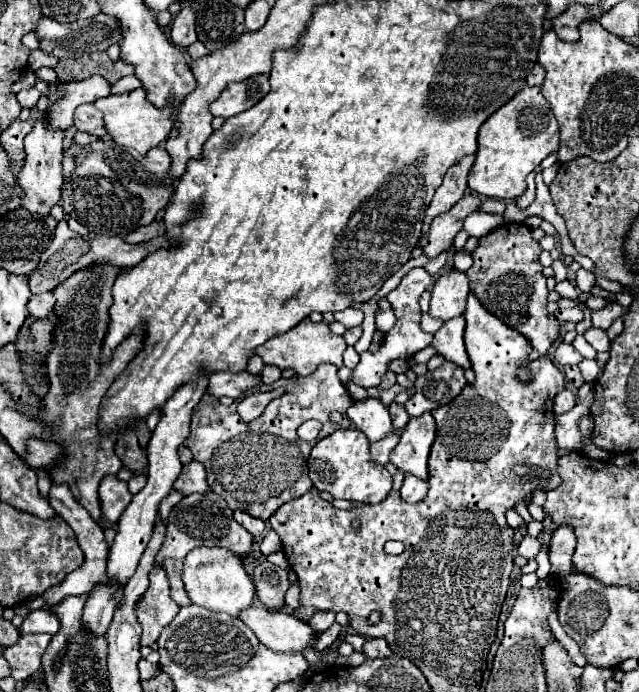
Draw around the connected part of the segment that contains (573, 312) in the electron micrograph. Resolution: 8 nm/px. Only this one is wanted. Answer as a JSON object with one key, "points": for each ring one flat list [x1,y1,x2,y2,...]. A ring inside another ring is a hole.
{"points":[[573,307,573,309,557,309,555,311,555,317,563,323,563,321,573,321,573,323,579,323,583,319,583,311,579,307]]}

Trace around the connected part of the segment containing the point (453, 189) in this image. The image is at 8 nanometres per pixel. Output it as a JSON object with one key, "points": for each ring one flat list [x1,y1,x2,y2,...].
{"points":[[473,155,465,157,459,165,451,167,445,173,445,179,443,179,441,187,435,191,435,195,431,199,431,205,427,207,427,215,423,219,423,235,429,231,429,225,437,215,449,211,463,197,463,193,467,189,467,175,471,171,471,165,473,165]]}

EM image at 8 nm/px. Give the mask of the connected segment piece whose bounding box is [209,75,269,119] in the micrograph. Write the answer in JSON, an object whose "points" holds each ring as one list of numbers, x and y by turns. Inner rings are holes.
{"points":[[259,75,251,77,249,81,231,83,219,95,219,99,209,105,209,111,213,113,213,117,223,117,223,119,233,117,253,107,257,101,261,101,261,97,265,97,267,91,269,91,269,75]]}

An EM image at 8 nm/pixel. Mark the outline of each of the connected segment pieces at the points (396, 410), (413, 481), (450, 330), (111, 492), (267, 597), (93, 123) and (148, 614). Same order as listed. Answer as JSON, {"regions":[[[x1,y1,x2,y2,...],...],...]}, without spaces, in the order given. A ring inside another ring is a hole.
{"regions":[[[391,403,389,413,391,413,391,419,393,419,393,427,395,427,397,431,401,431,401,429,407,425,407,421,409,421,409,415,407,415,405,407,401,407,401,405,397,405,397,403]],[[405,475,405,481,403,481,403,487,401,487,401,497,403,501,407,503,419,503,427,497,427,491,429,491,429,483,415,477,415,475]],[[455,317,455,321,443,323,443,327,435,333,431,347,435,347,437,355,443,355,447,361,463,369,471,369,471,361,463,345,463,331,465,331,465,319]],[[105,477,99,487,101,505,103,505,103,517,105,521,115,529,123,509,131,503,131,493,127,489,127,483,119,481,117,477]],[[261,561,259,565,255,565,251,577,253,577,261,605,281,607,285,603,283,599,285,599,287,587,289,587,289,577,287,577,285,569,277,567,269,561]],[[91,103,75,109,75,123,73,125,77,127,77,131,85,131,85,133,91,133,97,137,107,135,105,125,103,125,103,115]],[[153,567,149,573,149,587,137,601,135,613,141,623,141,645,157,643,163,627,167,627,179,613,179,605,169,597,169,579,163,567]]]}

